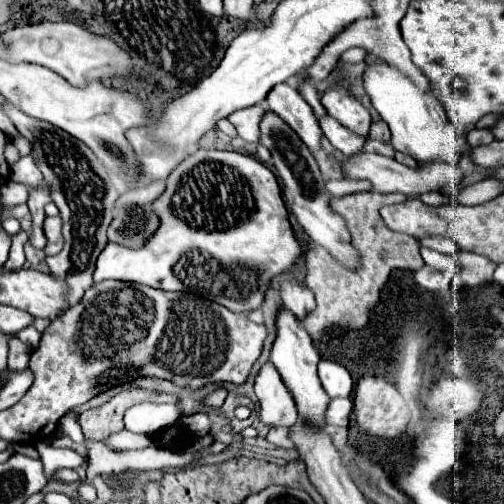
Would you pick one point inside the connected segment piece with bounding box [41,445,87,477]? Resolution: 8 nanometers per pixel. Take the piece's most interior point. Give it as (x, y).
(53, 459)

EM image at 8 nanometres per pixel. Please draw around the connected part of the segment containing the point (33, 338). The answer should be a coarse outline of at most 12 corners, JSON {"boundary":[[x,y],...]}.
{"boundary":[[31,325],[21,329],[21,341],[35,349],[41,333]]}

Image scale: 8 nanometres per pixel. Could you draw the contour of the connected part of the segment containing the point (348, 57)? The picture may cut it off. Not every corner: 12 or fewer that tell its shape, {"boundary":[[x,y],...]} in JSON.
{"boundary":[[355,47],[341,56],[344,63],[364,61],[366,51]]}

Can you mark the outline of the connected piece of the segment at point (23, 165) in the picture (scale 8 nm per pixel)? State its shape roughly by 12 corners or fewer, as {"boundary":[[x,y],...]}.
{"boundary":[[31,155],[11,167],[11,179],[25,185],[43,181]]}

